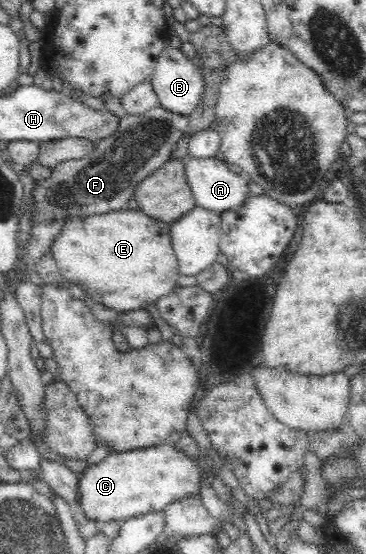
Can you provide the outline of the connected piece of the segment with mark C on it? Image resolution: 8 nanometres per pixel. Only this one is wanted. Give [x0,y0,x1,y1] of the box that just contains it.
[79,442,233,528]

